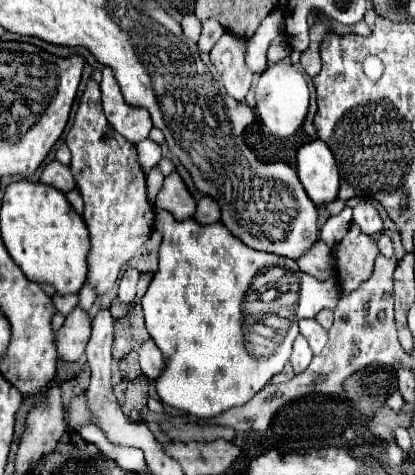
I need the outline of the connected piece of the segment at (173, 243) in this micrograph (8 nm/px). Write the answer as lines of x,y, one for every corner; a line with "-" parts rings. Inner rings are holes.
155,208
155,228
163,232
163,242
159,250
159,268
141,300
143,312
145,312
145,326
159,350
165,358
165,368
155,380
159,398
173,406
183,410
185,414
197,416
197,418
213,418
221,412
243,406
247,400
251,400
277,372
283,370
285,362
289,360
291,350
277,352
271,358
255,358
245,348
243,338
243,326
241,326
241,304
249,290
253,276
261,272
263,268
271,266
285,266
293,272
301,272
297,262
275,256
269,252
259,252
253,248
247,248
235,238
221,222
201,226
193,218
187,218
183,222
177,222
169,212

